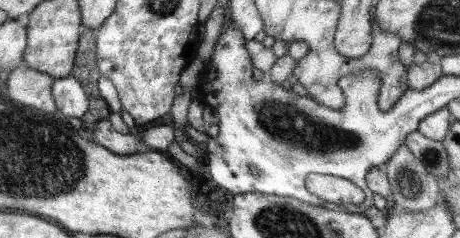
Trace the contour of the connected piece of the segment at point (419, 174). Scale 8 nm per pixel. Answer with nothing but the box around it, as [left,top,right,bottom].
[384,145,441,212]

